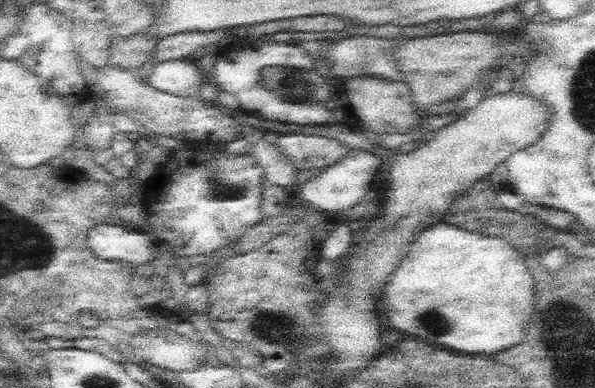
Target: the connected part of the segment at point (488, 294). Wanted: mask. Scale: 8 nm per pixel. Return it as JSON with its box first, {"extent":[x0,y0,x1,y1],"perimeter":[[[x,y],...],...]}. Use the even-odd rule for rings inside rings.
{"extent":[384,220,535,354],"perimeter":[[[441,220],[437,224],[426,228],[416,236],[415,242],[411,244],[411,251],[407,253],[400,265],[395,269],[391,280],[384,288],[386,302],[389,303],[391,311],[387,312],[390,326],[397,332],[407,332],[411,336],[419,336],[422,340],[431,342],[433,345],[447,346],[451,350],[463,350],[473,354],[497,354],[505,351],[515,344],[519,344],[525,338],[527,326],[535,314],[535,279],[527,263],[523,261],[523,253],[515,249],[504,236],[483,236],[481,232],[471,232],[470,229],[459,228],[454,224],[447,224]]]}

